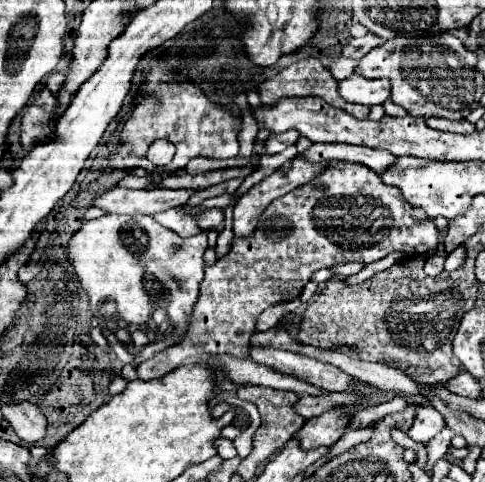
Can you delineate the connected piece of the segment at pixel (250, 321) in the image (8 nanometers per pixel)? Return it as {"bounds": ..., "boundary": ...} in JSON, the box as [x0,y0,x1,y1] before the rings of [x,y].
{"bounds":[137,161,437,381],"boundary":[[[331,161],[329,167],[325,167],[323,173],[305,183],[305,187],[297,187],[289,195],[283,195],[269,203],[259,219],[255,233],[247,239],[235,239],[231,251],[213,267],[205,269],[205,279],[201,281],[201,291],[181,343],[175,343],[173,347],[159,351],[153,359],[141,363],[137,369],[139,379],[151,381],[163,377],[189,359],[197,359],[197,355],[201,355],[203,351],[249,357],[249,337],[255,333],[259,315],[279,301],[291,301],[299,297],[301,289],[317,269],[325,269],[329,265],[345,261],[373,263],[395,251],[425,253],[433,249],[437,249],[435,223],[431,219],[425,219],[425,223],[413,223],[413,205],[405,201],[397,187],[381,183],[381,177],[361,163]]]}

